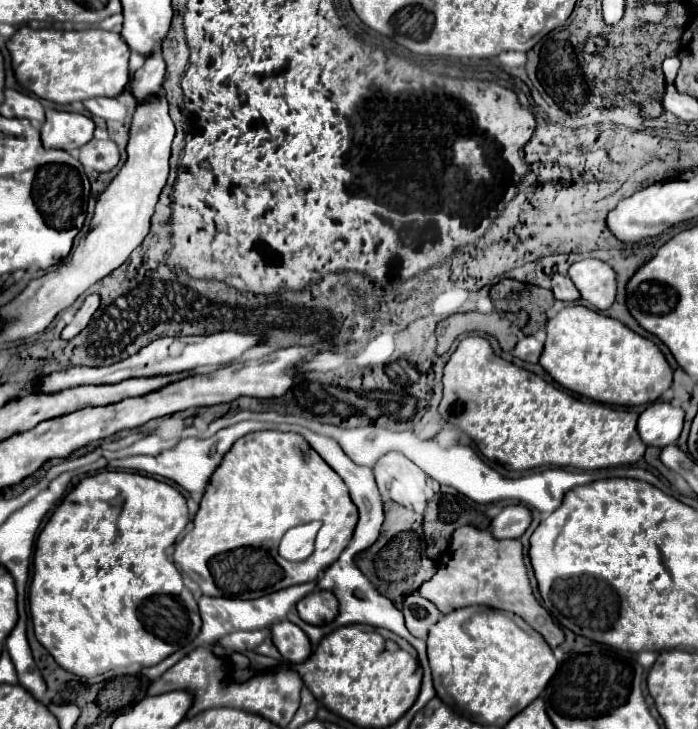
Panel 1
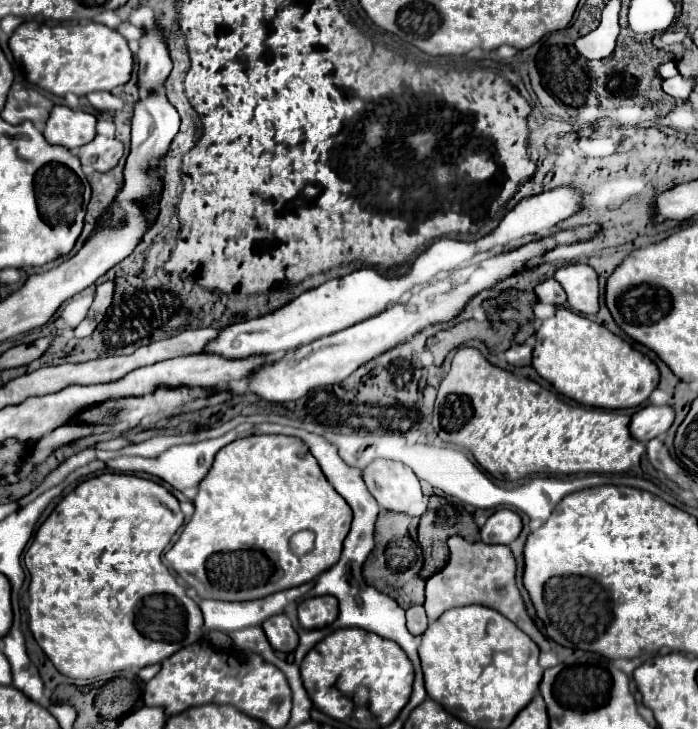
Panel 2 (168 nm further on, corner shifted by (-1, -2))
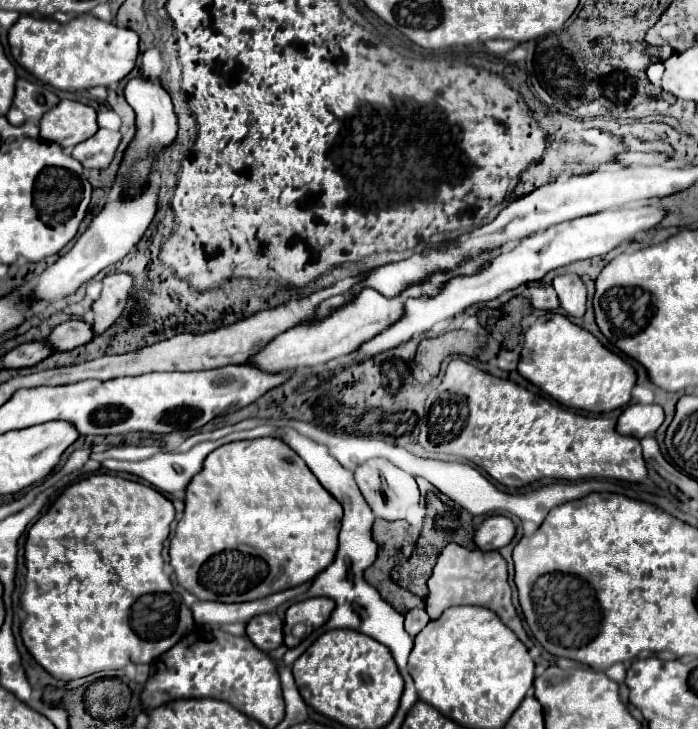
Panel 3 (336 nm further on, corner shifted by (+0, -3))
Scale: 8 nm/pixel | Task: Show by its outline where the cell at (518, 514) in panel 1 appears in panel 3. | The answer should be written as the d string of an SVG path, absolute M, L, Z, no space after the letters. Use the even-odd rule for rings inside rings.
M493 515L479 525L475 533L475 543L481 551L499 551L501 547L511 543L513 535L515 535L513 521L501 515Z

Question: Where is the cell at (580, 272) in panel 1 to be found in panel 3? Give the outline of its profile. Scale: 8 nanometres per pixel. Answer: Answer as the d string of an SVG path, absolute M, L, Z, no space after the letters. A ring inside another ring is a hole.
M561 275L553 279L553 289L557 291L563 311L571 317L583 317L587 303L587 289L577 275Z

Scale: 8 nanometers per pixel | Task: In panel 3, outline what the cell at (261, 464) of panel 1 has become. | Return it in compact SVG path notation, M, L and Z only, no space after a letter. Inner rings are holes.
M259 437L259 439L251 439L251 441L227 443L219 449L215 449L213 453L209 453L209 457L203 463L201 473L197 473L197 477L193 477L193 481L185 489L185 511L183 511L181 521L177 523L175 537L171 539L171 549L169 549L171 567L175 569L177 583L181 587L185 587L189 593L193 593L197 599L221 601L221 603L241 603L241 601L261 599L261 597L267 597L281 589L291 589L305 581L311 581L317 573L321 573L325 567L331 565L335 551L337 551L337 535L339 535L341 517L343 517L343 509L335 501L335 497L329 495L321 487L321 483L313 477L311 469L301 461L301 457L293 449L285 447L283 441L279 441L275 437Z

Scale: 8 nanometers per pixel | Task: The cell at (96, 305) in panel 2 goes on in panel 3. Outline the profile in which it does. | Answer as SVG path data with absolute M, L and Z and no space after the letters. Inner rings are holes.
M111 273L103 279L103 293L93 303L93 329L99 335L109 329L117 317L121 317L121 309L125 309L125 301L133 289L133 277L129 273Z

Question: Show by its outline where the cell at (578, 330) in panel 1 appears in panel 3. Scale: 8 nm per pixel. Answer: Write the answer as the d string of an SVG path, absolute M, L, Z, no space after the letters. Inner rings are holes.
M545 313L525 331L517 371L557 403L593 413L607 413L627 405L635 387L633 367L561 313Z

